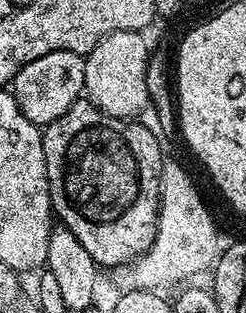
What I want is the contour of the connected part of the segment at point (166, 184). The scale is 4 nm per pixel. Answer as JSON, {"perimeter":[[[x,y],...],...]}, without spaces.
{"perimeter":[[[165,160],[160,170],[160,213],[156,217],[154,243],[135,261],[119,266],[119,288],[164,291],[167,285],[191,282],[188,280],[203,269],[204,272],[211,270],[217,256],[216,225],[195,183],[178,162]]]}

